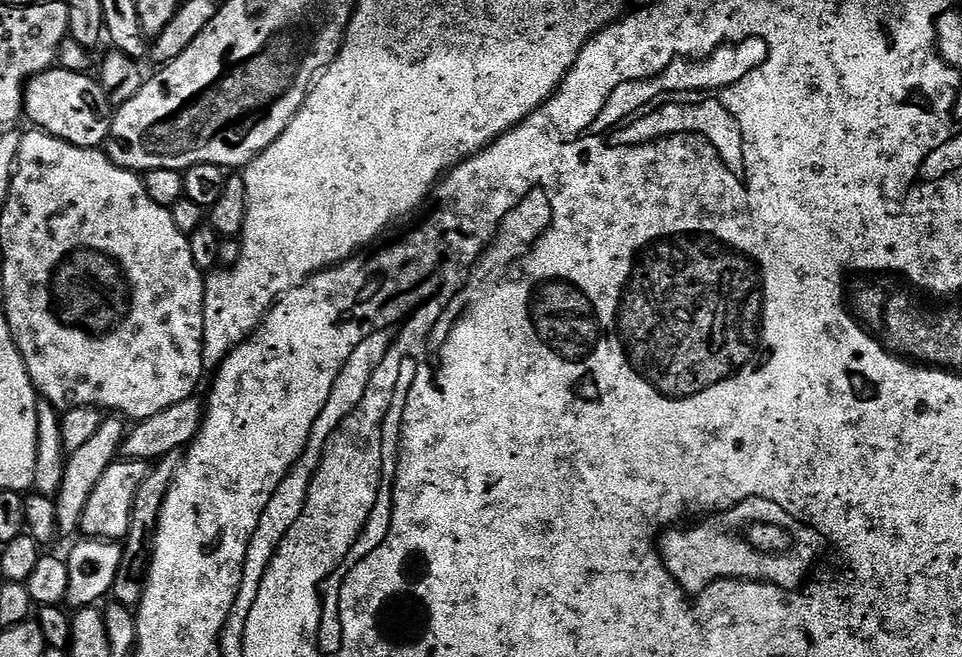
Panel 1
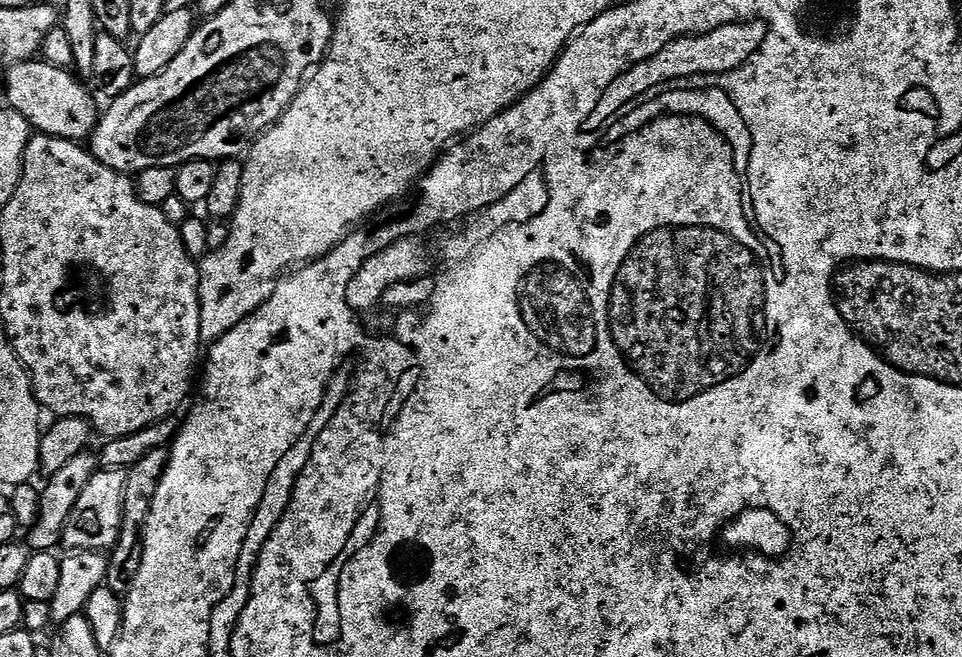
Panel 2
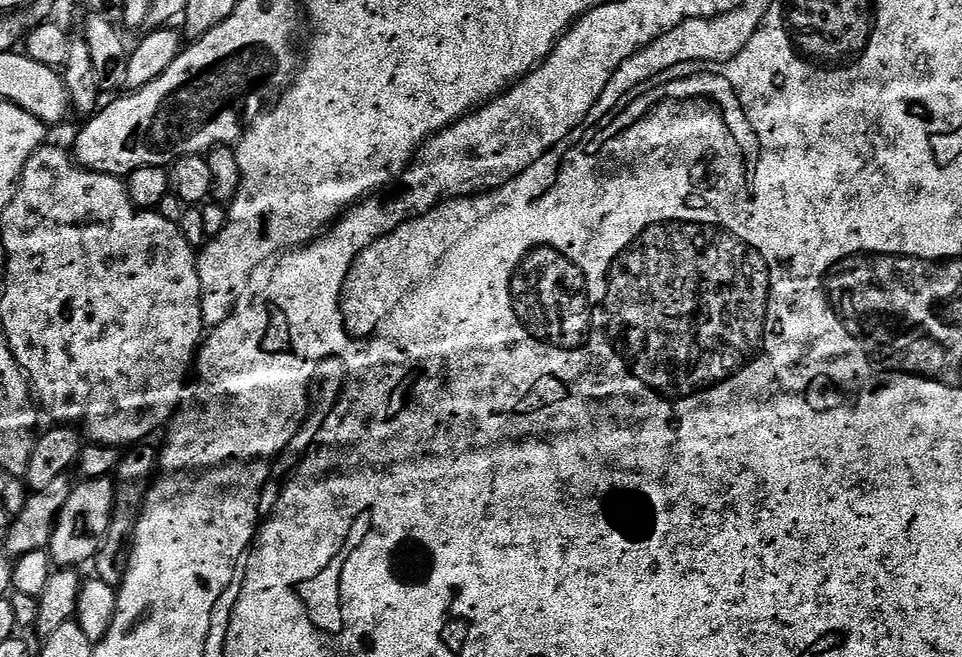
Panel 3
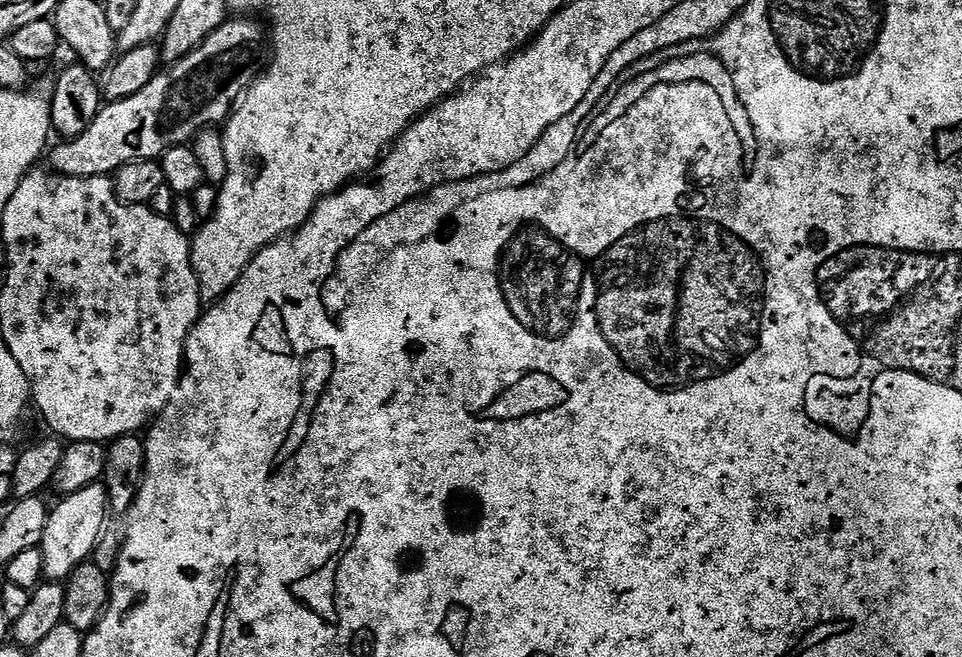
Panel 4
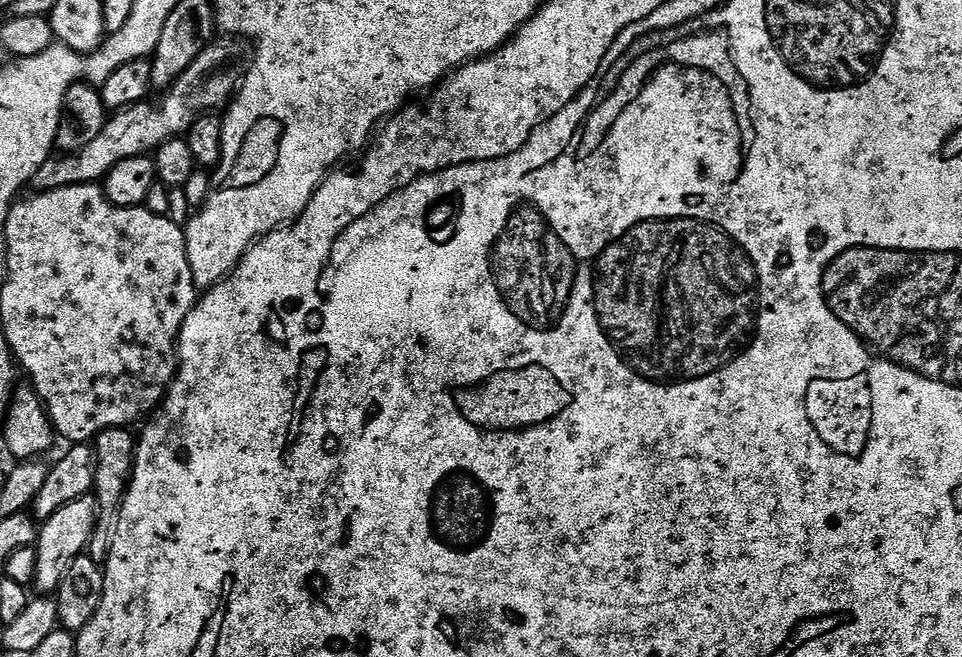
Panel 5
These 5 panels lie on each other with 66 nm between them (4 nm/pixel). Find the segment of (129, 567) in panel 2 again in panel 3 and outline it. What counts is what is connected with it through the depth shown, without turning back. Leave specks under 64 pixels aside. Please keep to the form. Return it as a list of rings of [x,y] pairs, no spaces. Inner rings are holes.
[[[141,442],[129,447],[121,455],[114,471],[116,501],[112,507],[110,530],[106,534],[104,544],[100,547],[100,553],[94,561],[94,567],[96,567],[94,574],[114,589],[119,589],[124,580],[124,575],[128,569],[128,554],[132,534],[136,530],[140,512],[144,509],[144,501],[148,499],[148,491],[152,488],[154,477],[158,472],[158,452],[155,447],[152,449],[150,445],[151,443]]]

